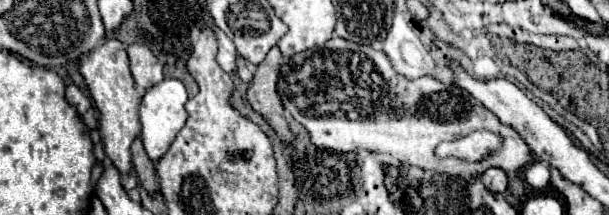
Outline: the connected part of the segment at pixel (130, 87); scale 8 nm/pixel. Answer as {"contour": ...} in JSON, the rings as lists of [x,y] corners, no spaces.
{"contour":[[[108,39],[90,51],[86,59],[80,61],[80,75],[84,77],[90,95],[100,111],[100,135],[104,143],[104,151],[110,161],[116,165],[120,175],[128,175],[132,171],[132,141],[142,133],[140,123],[140,101],[142,95],[134,87],[134,79],[130,75],[130,61],[126,55],[126,47],[118,39]]]}

